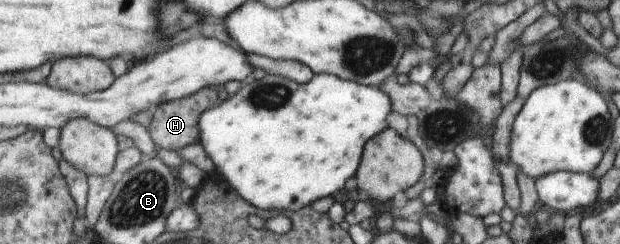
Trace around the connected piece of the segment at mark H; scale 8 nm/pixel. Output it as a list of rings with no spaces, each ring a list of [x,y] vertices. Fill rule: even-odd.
[[[205,87],[184,99],[173,99],[168,103],[160,104],[159,107],[154,108],[154,119],[149,128],[153,142],[159,149],[167,148],[175,151],[179,148],[185,148],[189,144],[195,144],[200,140],[198,120],[202,113],[217,104],[217,100],[219,100],[218,89]]]

